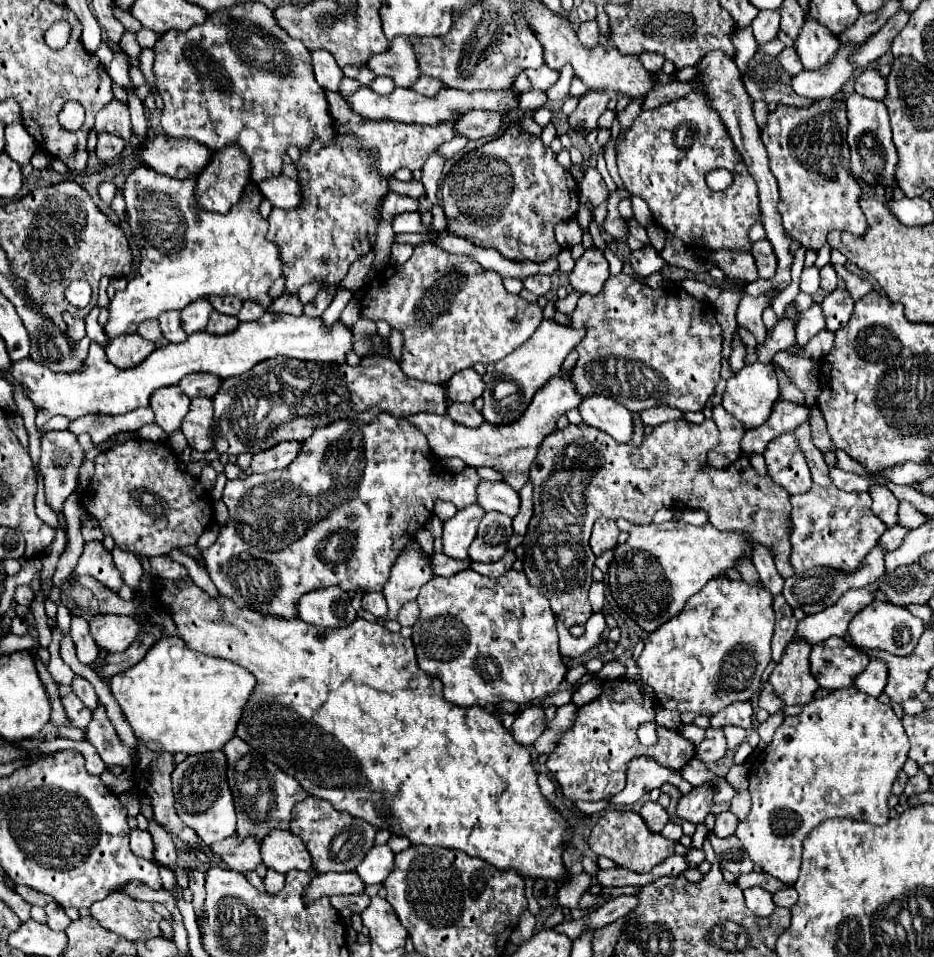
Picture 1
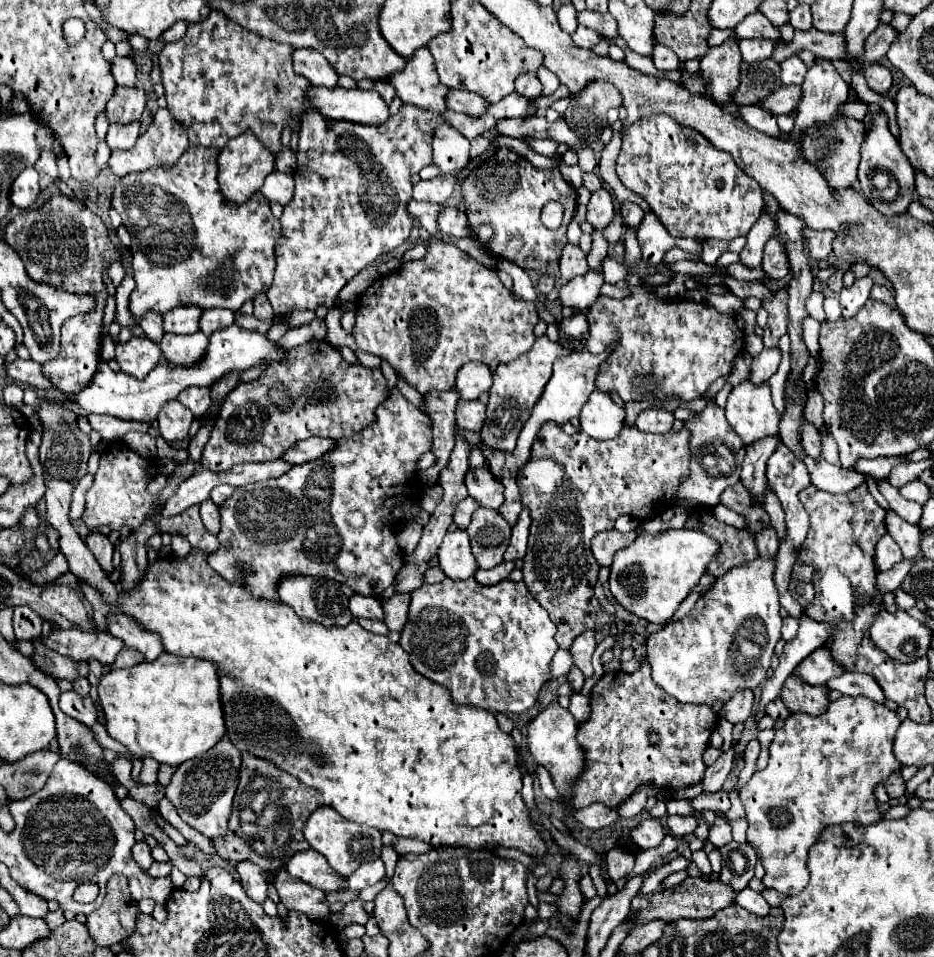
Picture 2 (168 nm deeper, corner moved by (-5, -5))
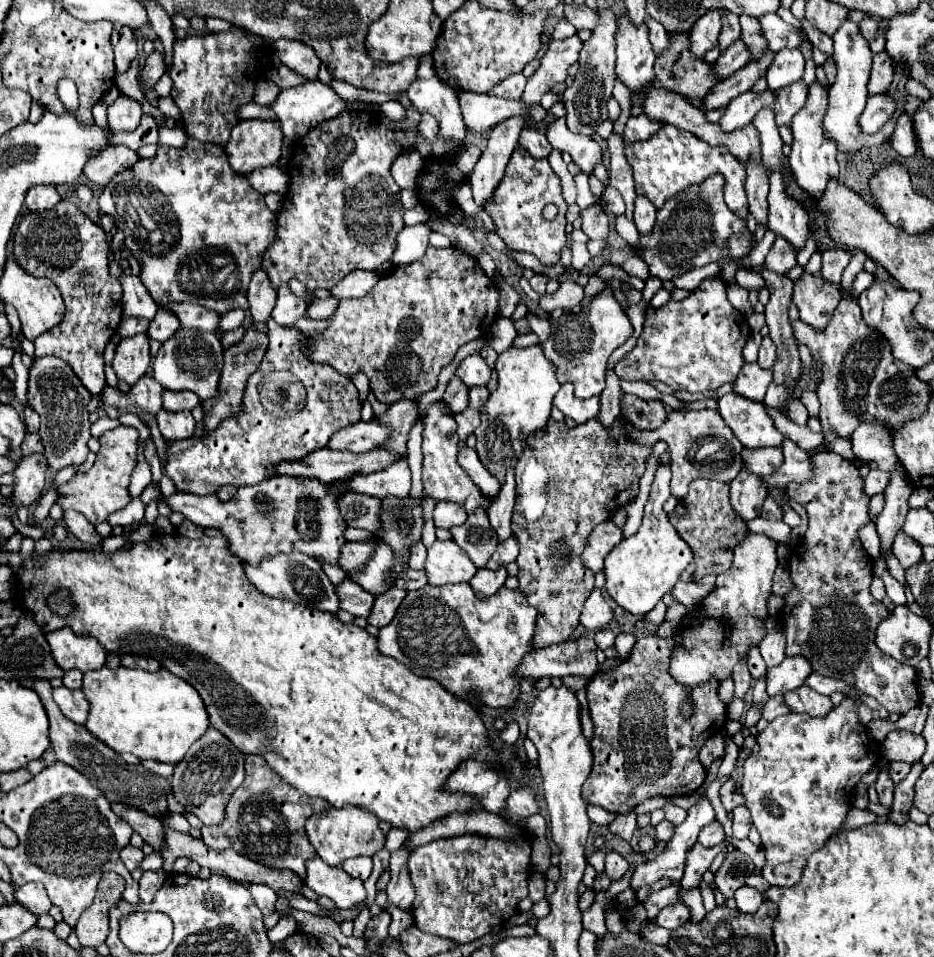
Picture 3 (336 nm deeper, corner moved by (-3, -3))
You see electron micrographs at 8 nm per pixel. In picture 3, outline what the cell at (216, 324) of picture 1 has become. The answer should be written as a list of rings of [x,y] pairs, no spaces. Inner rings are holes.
[[[184,301],[184,303],[172,303],[172,305],[162,305],[164,309],[170,309],[172,313],[176,313],[176,317],[180,319],[182,327],[188,329],[204,329],[204,331],[216,331],[220,327],[220,315],[212,313],[210,309],[204,309],[202,305]]]

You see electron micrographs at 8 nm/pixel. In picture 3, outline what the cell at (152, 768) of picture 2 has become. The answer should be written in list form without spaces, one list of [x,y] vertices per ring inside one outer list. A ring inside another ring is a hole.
[[[20,679],[22,687],[34,687],[34,691],[38,693],[38,697],[42,699],[48,719],[50,719],[50,741],[56,753],[56,759],[78,769],[80,773],[84,773],[84,777],[104,793],[104,797],[108,801],[116,801],[116,803],[124,803],[124,805],[134,805],[150,815],[158,815],[158,813],[166,813],[166,793],[170,791],[170,783],[152,773],[146,771],[142,765],[130,765],[126,761],[122,761],[112,749],[108,749],[108,745],[104,745],[98,737],[94,737],[92,733],[88,733],[88,729],[84,725],[78,725],[74,721],[68,721],[58,705],[52,699],[52,685],[46,679]]]

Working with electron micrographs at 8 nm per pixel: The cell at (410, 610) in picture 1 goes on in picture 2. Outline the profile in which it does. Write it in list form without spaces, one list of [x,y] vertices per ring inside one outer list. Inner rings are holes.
[[[392,595],[390,599],[382,601],[384,609],[384,623],[390,631],[400,631],[408,619],[408,603],[410,595]]]

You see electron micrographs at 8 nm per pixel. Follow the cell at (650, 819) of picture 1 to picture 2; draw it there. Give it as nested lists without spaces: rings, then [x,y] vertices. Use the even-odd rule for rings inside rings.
[[[646,819],[630,835],[632,835],[632,841],[640,849],[652,849],[652,847],[658,847],[662,843],[666,829],[656,819]]]

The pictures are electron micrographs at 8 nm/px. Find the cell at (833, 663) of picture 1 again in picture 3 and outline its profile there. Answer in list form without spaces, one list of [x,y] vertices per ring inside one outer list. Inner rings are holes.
[[[802,655],[798,657],[786,657],[778,667],[768,669],[766,673],[766,691],[768,695],[778,695],[778,693],[786,693],[792,691],[800,685],[804,685],[804,681],[812,675],[812,665],[810,661],[804,661]]]

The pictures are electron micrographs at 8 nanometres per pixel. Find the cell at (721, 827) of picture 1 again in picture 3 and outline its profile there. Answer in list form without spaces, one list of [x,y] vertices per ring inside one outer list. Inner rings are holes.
[[[718,821],[706,825],[702,831],[700,831],[700,837],[698,837],[698,843],[706,845],[706,847],[714,847],[714,845],[720,845],[724,841],[724,829]]]

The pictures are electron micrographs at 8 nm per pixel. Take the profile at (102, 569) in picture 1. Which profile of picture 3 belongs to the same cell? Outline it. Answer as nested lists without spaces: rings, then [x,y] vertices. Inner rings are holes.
[[[64,511],[64,523],[66,527],[82,541],[82,543],[90,543],[90,547],[100,547],[102,543],[102,537],[98,535],[96,527],[86,521],[80,513],[76,511]]]

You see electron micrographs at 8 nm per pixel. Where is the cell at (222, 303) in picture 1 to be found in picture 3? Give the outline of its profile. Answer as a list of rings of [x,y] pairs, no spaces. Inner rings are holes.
[[[284,287],[280,289],[282,297],[278,297],[276,301],[276,307],[272,311],[272,319],[278,323],[278,325],[294,325],[298,319],[302,319],[306,315],[306,309],[308,309],[308,303],[300,297],[296,297],[290,287]]]

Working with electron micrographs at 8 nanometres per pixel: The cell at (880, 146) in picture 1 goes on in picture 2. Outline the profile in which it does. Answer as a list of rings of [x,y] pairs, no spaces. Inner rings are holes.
[[[876,113],[872,117],[872,127],[862,143],[862,161],[858,167],[858,181],[862,185],[862,193],[886,217],[906,213],[908,205],[914,201],[914,169],[910,161],[906,159],[906,155],[902,153],[898,141],[888,131],[886,113]]]

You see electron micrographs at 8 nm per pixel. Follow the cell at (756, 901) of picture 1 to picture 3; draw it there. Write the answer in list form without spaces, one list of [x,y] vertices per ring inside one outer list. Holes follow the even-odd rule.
[[[748,885],[740,887],[740,889],[736,891],[734,899],[736,899],[738,909],[744,911],[744,913],[754,913],[754,911],[758,911],[758,907],[760,907],[762,901],[764,901],[764,897],[762,897],[756,889],[752,889],[752,887],[748,887]]]

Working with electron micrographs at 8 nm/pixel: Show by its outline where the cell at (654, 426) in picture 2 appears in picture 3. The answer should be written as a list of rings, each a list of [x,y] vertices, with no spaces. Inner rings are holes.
[[[624,395],[622,413],[632,419],[638,429],[658,429],[666,421],[666,409],[662,401],[644,401],[634,395]]]

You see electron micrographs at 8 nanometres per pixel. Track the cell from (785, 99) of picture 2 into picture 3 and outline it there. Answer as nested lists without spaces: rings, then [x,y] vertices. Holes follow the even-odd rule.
[[[766,89],[762,93],[748,91],[748,93],[730,101],[724,117],[720,119],[720,125],[724,131],[740,129],[740,127],[748,125],[760,109],[774,109],[774,105],[776,105],[776,93],[774,91],[770,91],[770,89]]]

